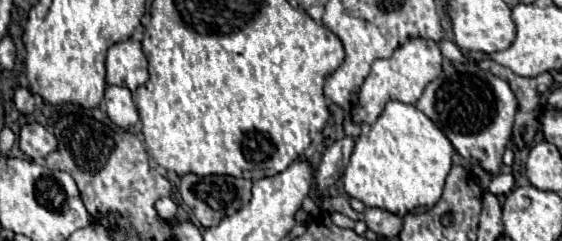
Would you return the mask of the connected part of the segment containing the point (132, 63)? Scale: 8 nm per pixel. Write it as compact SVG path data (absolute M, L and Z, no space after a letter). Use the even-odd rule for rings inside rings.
M124 40L108 48L106 82L136 92L148 80L148 60L138 40Z

